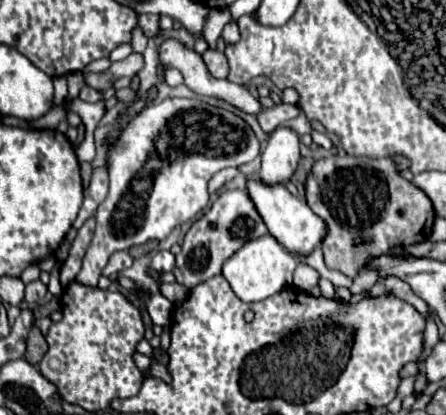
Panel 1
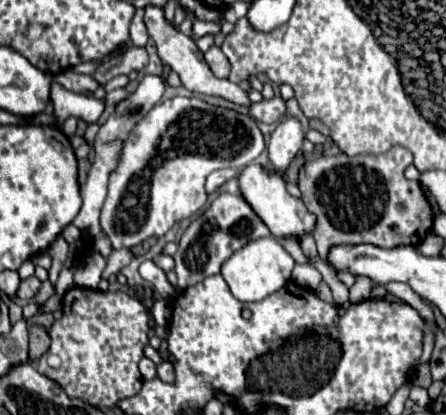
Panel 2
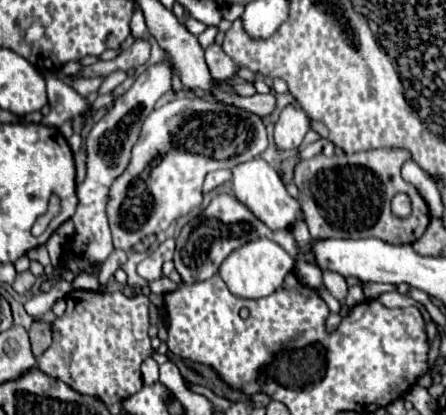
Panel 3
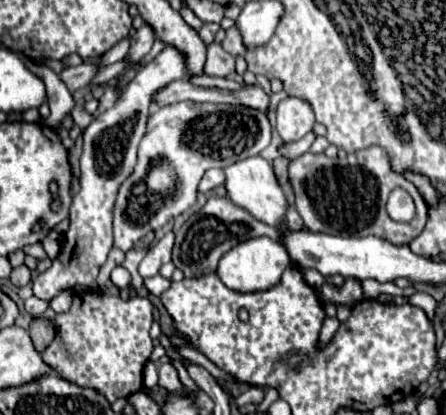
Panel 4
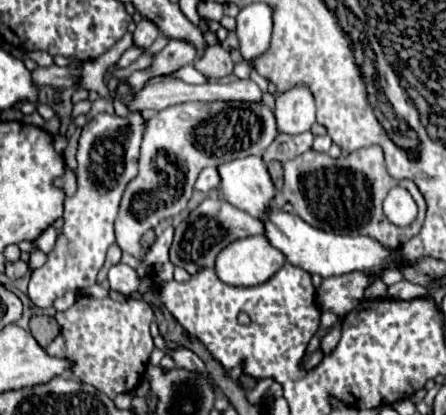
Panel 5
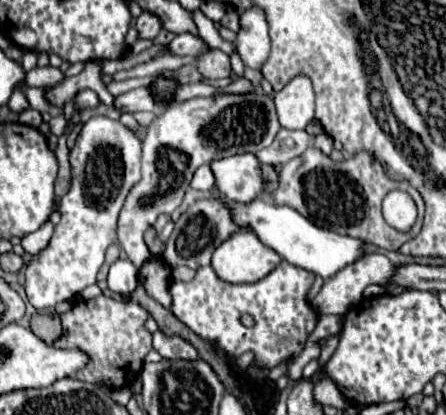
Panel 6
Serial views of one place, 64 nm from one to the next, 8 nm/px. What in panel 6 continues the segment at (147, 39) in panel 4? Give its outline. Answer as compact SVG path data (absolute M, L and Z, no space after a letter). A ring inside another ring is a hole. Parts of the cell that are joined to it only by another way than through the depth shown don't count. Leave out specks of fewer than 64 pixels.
M142 12L142 14L138 16L138 20L136 20L136 28L138 28L138 32L140 32L140 38L150 38L150 40L154 40L154 38L158 36L162 24L160 24L158 16L154 16L154 14L150 14L150 12Z

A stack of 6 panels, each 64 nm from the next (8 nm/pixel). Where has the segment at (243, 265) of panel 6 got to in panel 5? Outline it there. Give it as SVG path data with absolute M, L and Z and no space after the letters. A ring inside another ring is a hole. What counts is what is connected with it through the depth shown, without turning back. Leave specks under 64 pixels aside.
M246 236L230 242L216 256L214 270L230 286L256 286L272 278L284 262L264 236Z

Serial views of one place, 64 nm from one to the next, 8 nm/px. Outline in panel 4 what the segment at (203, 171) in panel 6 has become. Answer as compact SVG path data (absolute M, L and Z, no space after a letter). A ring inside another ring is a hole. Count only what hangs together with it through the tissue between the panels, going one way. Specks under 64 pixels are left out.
M210 168L210 170L206 170L206 174L202 176L198 190L200 190L200 192L210 192L210 190L214 190L216 186L222 186L222 184L224 184L224 172L222 172L220 168Z

